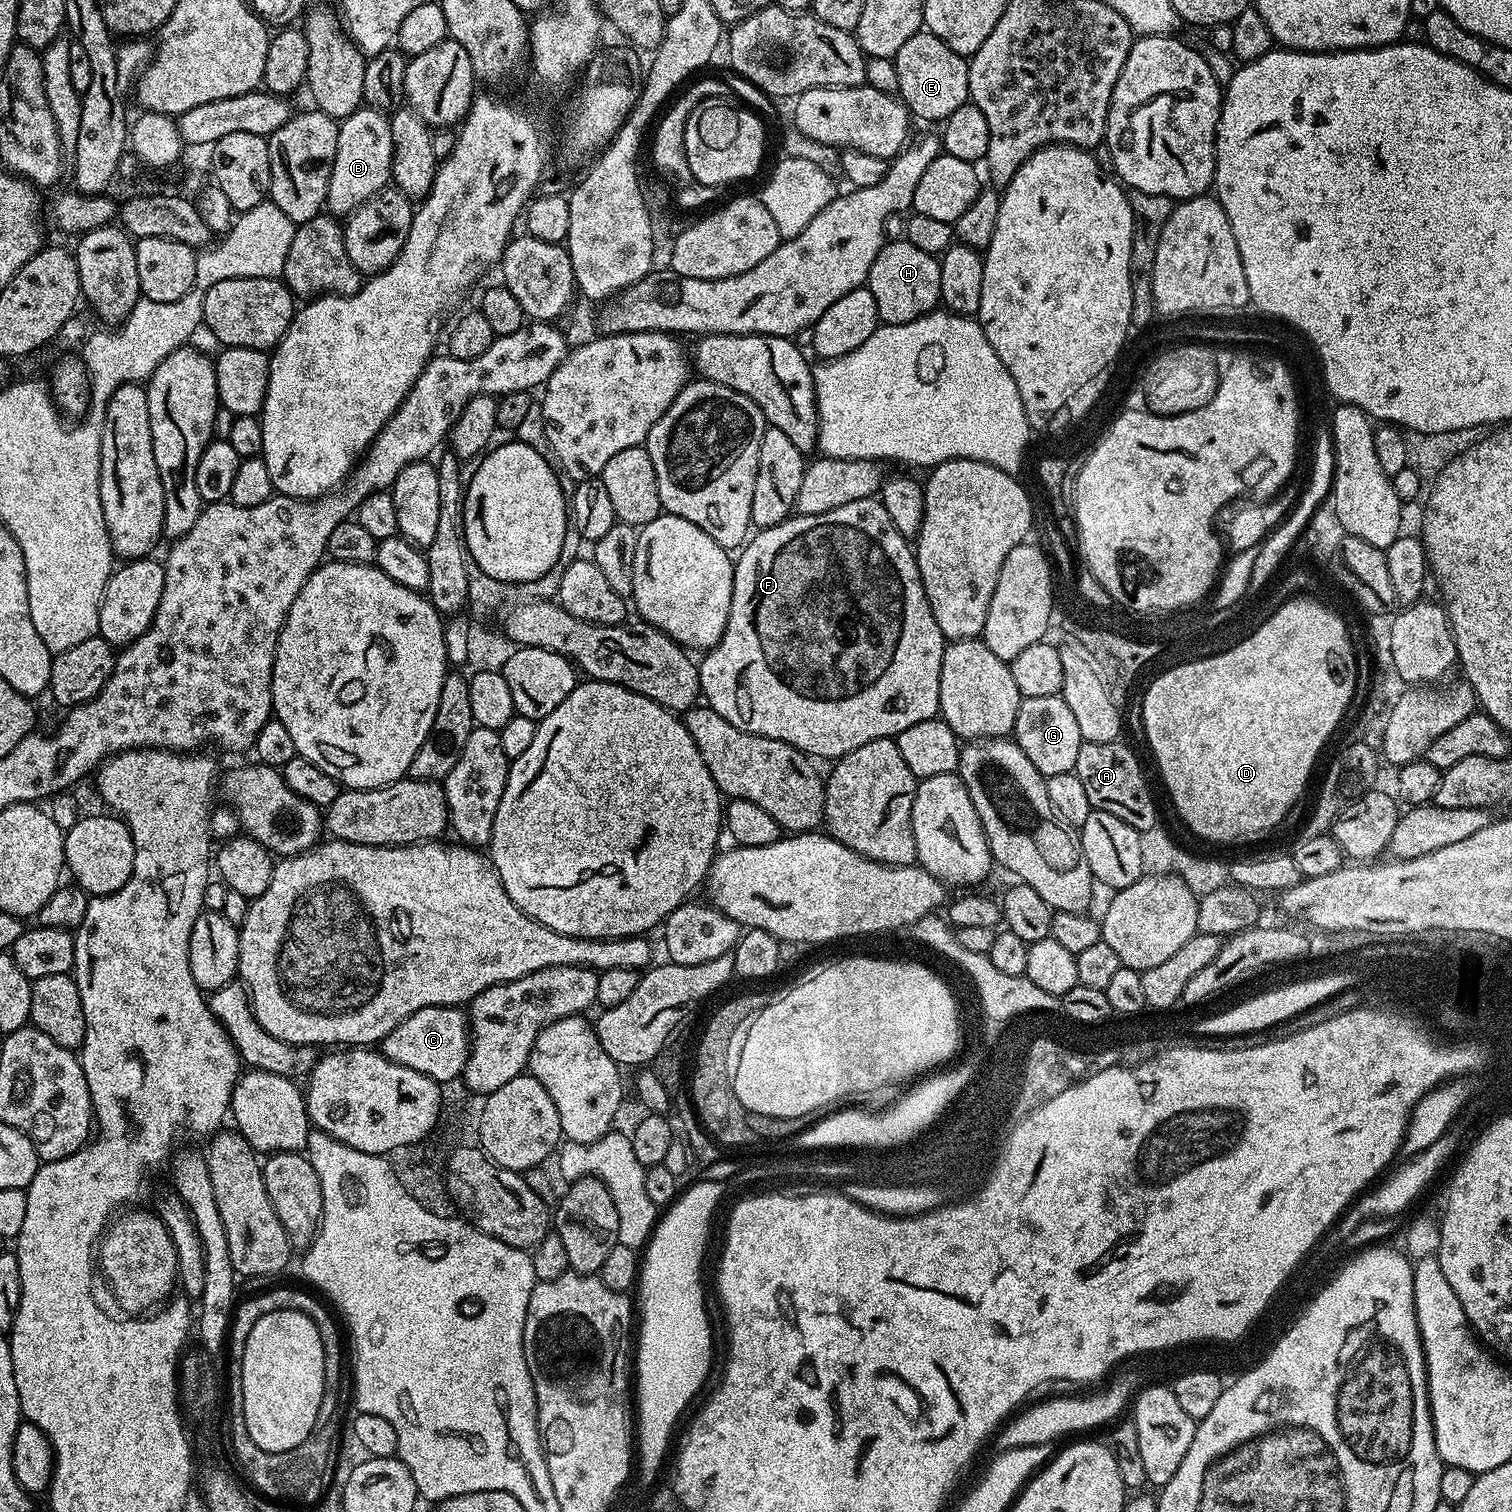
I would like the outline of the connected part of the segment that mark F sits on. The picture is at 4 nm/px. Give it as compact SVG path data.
M879 499L846 502L846 506L826 510L826 514L793 514L778 526L759 529L739 549L738 555L732 569L730 618L726 630L719 642L703 653L704 661L701 659L698 664L703 699L730 725L739 731L780 739L809 757L825 756L832 762L858 750L858 746L866 746L866 742L895 738L902 730L931 720L939 713L942 654L946 641L942 630L938 630L938 622L934 622L934 614L930 614L913 545L901 532L894 530L894 522L890 522L890 514L886 514Z

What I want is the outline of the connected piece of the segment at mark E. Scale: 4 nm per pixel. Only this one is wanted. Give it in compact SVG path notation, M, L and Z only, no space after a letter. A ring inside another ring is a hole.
M921 30L902 45L894 58L898 70L898 96L908 107L909 113L920 120L948 119L958 106L969 103L968 60L959 56L942 38L933 32Z

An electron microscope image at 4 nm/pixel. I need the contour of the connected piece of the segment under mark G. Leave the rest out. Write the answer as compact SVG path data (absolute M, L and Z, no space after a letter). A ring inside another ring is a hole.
M1061 695L1021 699L1016 715L1014 739L1026 754L1026 758L1030 758L1034 766L1038 766L1038 770L1045 778L1073 771L1078 762L1078 750L1082 743L1078 734L1078 721Z

